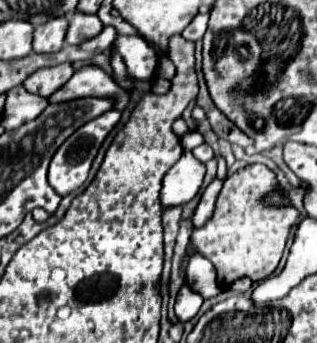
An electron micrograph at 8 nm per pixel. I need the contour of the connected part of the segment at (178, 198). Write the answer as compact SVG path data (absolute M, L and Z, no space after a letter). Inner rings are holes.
M184 152L182 157L165 173L161 189L161 209L183 207L201 189L205 177L205 165L192 152Z

